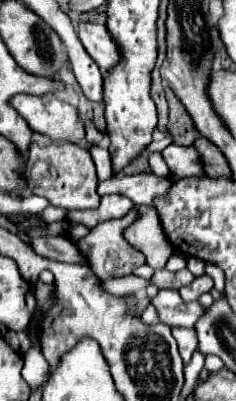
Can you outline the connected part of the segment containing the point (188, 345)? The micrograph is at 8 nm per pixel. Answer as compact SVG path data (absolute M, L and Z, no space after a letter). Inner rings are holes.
M173 328L173 336L179 344L179 352L183 360L191 360L195 348L197 348L197 334L193 328Z

